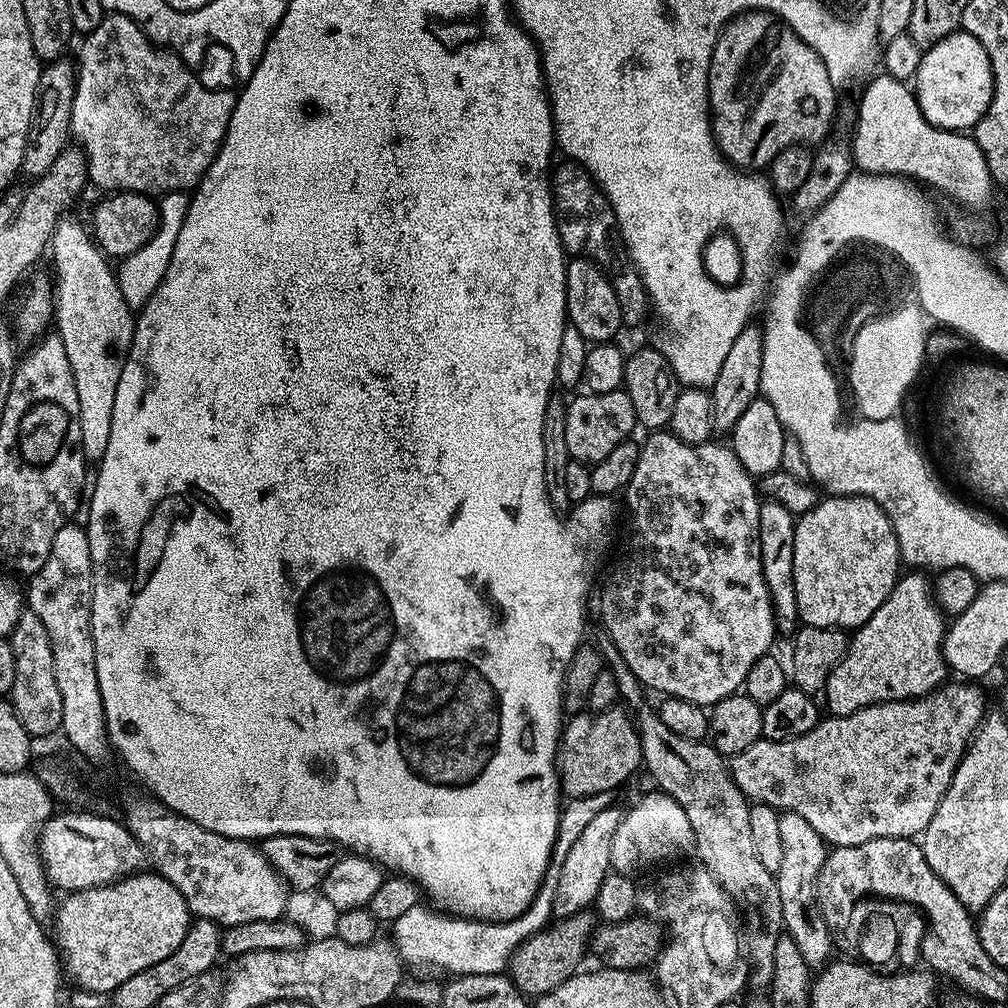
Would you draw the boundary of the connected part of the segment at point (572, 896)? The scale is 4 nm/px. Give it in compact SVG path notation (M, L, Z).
M613 806L598 814L582 830L573 848L566 854L562 869L559 870L559 878L554 881L555 890L552 891L552 913L555 919L564 919L576 912L585 911L595 903L598 890L611 871L610 851L622 815L621 809L618 808Z

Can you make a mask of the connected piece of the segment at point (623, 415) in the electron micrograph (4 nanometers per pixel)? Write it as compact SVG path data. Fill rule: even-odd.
M617 390L598 394L597 392L588 392L584 396L576 396L567 401L566 412L566 445L569 447L571 459L580 461L585 466L591 466L602 462L614 446L618 446L624 440L633 435L632 431L637 431L636 415L634 414L634 402L630 402L627 392Z

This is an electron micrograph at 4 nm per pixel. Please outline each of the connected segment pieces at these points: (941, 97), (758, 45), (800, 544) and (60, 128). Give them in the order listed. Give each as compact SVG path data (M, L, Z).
M963 30L939 40L921 55L914 91L922 114L935 128L975 129L992 101L992 63L982 42Z
M749 10L724 25L714 46L708 71L712 135L725 157L740 156L738 164L741 169L767 169L773 158L791 144L804 146L809 143L807 140L820 142L829 135L828 127L836 112L836 88L822 58L789 24L773 12Z
M832 494L824 499L800 515L794 530L798 614L810 626L855 630L886 602L902 575L898 538L890 518L870 496Z
M61 58L45 63L40 69L40 87L38 89L38 99L36 101L36 111L32 114L32 124L28 127L28 137L26 138L26 146L24 147L24 162L22 165L23 175L28 175L28 178L35 178L41 176L54 164L55 159L58 158L58 154L62 154L65 148L70 144L70 133L72 131L72 107L74 106L74 94L76 93L76 77L78 75L78 68L75 63L72 64L68 61L68 58Z

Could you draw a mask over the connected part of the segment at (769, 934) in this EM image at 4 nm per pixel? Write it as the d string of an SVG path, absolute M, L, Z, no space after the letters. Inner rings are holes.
M668 732L668 740L664 744L656 744L652 752L643 752L642 764L645 771L650 772L658 784L658 790L674 798L690 821L691 829L695 832L696 856L701 865L719 882L736 906L741 910L749 910L746 922L742 924L742 951L748 965L747 987L752 990L764 990L771 985L774 974L774 950L778 946L778 938L785 931L781 912L781 898L775 875L766 870L766 866L758 860L751 840L749 820L750 804L740 788L733 782L732 773L725 757L720 755L711 743L690 740Z

